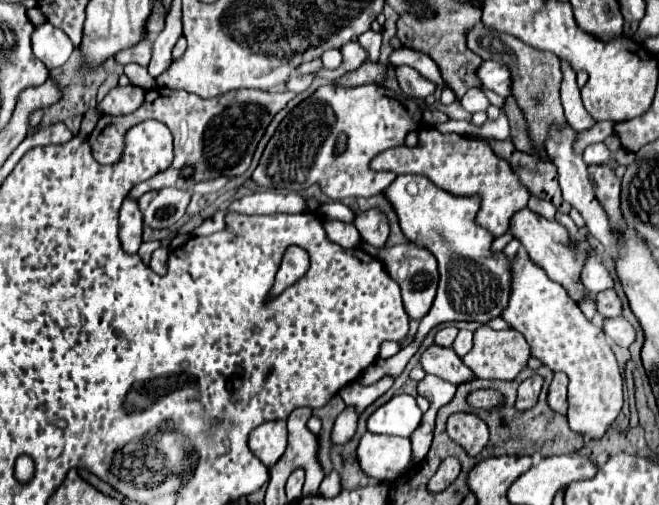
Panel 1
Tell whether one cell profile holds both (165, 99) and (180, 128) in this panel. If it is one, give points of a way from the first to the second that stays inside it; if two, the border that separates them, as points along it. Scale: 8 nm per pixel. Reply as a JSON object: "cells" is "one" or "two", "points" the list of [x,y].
{"cells":"one","points":[[168,115]]}

